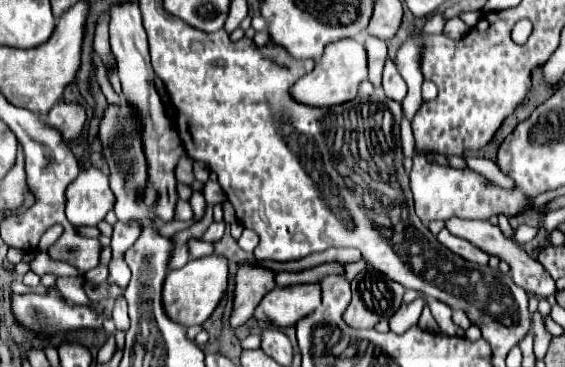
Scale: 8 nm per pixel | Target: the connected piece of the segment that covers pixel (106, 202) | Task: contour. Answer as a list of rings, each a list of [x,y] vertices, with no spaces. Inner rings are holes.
[[[83,170],[67,188],[67,220],[75,226],[97,226],[115,206],[109,178],[97,170]]]

